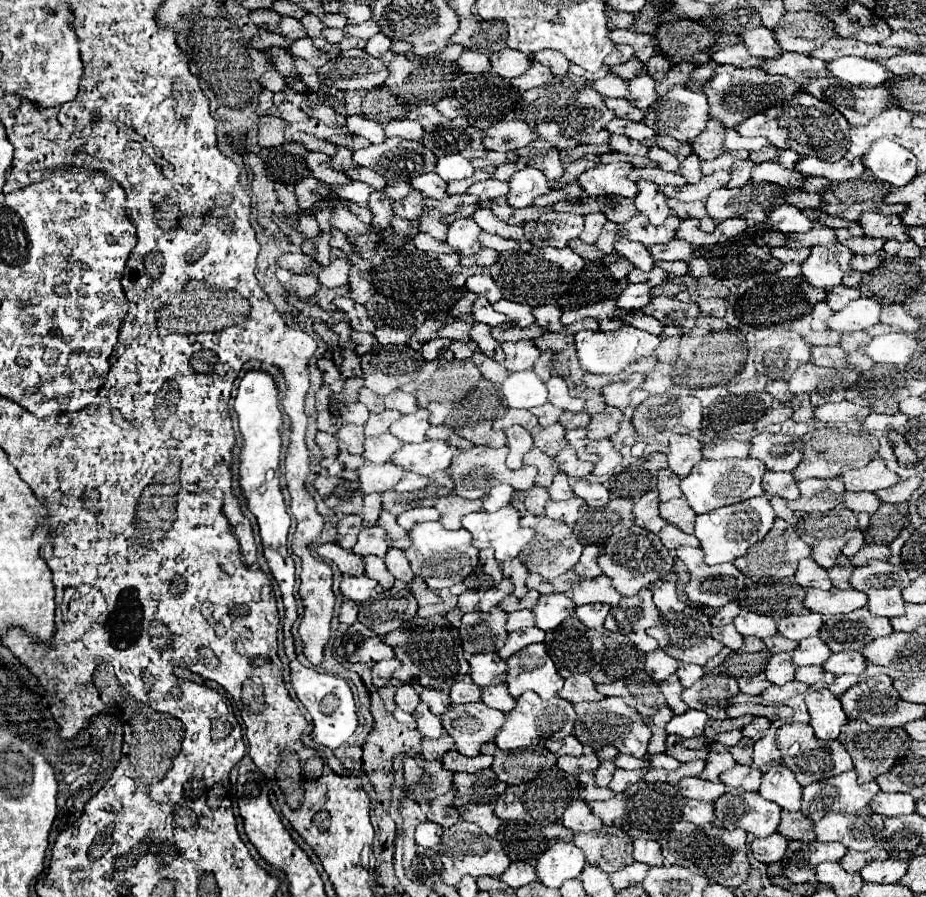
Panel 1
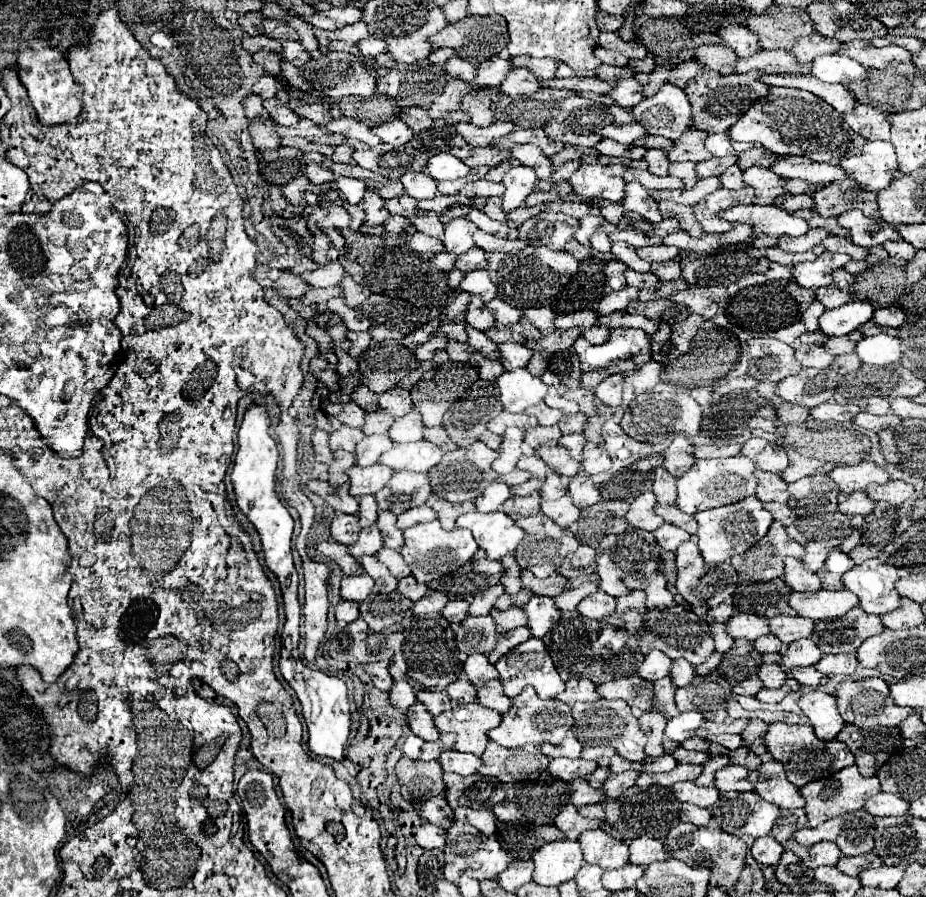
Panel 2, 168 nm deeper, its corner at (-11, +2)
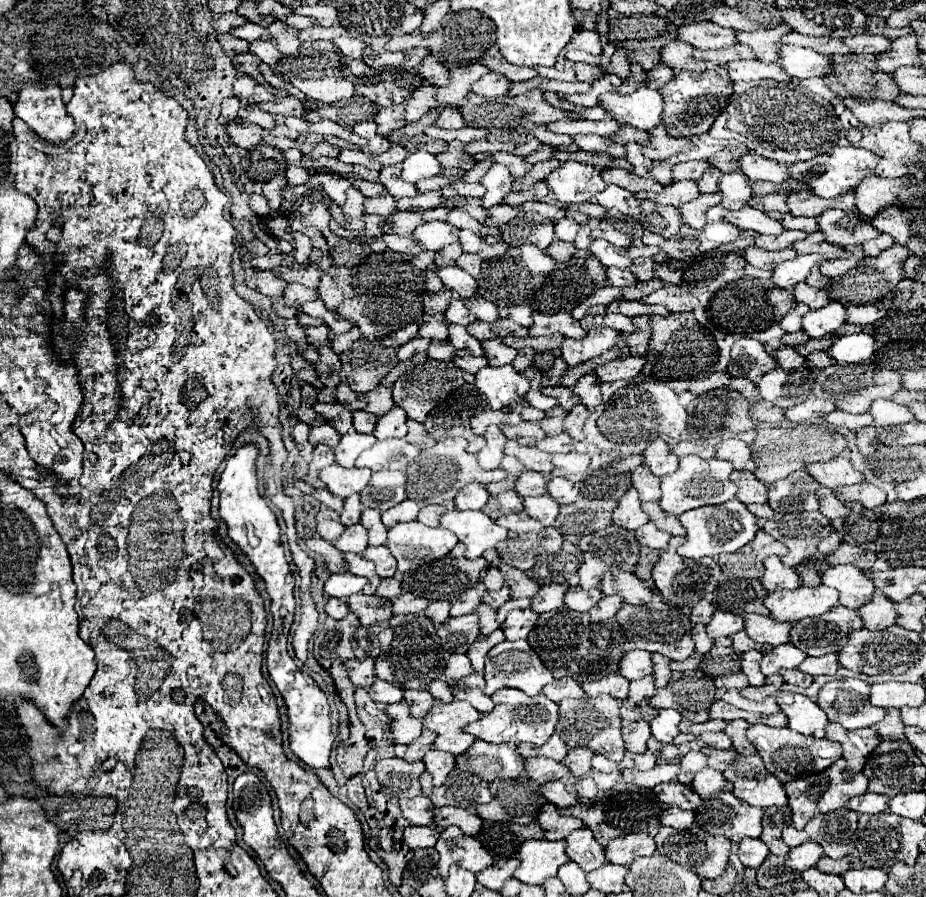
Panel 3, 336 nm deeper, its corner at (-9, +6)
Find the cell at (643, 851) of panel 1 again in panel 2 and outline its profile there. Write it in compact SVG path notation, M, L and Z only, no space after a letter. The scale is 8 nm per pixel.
M638 836L630 842L630 862L648 866L652 862L666 860L666 852L660 840L650 838L650 836Z

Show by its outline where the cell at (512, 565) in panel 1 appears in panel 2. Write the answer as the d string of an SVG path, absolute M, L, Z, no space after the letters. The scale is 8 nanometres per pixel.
M504 556L500 562L504 566L504 574L502 574L502 580L500 582L504 584L506 594L514 596L514 594L518 594L522 590L522 580L520 580L522 568L518 566L518 562L516 562L514 556Z

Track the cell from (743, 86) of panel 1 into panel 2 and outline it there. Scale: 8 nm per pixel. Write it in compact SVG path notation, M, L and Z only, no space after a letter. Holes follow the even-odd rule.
M704 70L700 72L696 78L692 78L684 90L688 90L688 98L692 100L692 108L694 108L694 128L706 130L708 134L714 132L726 132L732 128L732 124L738 122L738 118L752 106L756 104L762 96L770 94L768 84L764 84L760 80L762 74L758 72L748 72L748 74L718 74L714 70ZM712 100L712 102L710 102Z

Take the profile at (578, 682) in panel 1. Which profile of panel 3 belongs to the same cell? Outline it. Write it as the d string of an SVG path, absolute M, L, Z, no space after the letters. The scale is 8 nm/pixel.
M570 676L560 678L560 680L552 680L550 684L546 684L542 688L542 694L546 698L550 698L552 702L560 702L562 698L582 698L582 696L586 696L582 692L580 684L574 678L570 678Z

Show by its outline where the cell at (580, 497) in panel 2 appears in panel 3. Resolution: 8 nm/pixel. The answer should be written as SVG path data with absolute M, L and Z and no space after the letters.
M552 478L552 480L548 480L546 490L550 492L548 496L554 496L554 500L558 504L570 504L570 502L576 502L580 498L580 490L574 488L574 484L568 482L566 478Z

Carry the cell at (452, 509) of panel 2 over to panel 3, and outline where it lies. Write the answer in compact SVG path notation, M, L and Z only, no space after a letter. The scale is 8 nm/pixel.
M444 502L444 504L436 504L436 506L424 506L418 512L418 522L426 524L426 526L438 526L438 520L442 514L446 514L448 510L454 510L454 502Z

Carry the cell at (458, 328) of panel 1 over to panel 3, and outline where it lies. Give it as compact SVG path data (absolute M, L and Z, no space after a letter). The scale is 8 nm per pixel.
M434 314L430 316L426 322L420 324L418 336L434 340L434 338L448 338L448 324L444 322L446 318L442 314Z

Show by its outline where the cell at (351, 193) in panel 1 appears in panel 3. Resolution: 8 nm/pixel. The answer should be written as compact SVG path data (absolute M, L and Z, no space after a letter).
M314 174L314 176L310 176L310 180L304 186L294 188L294 192L304 194L306 190L316 188L316 184L338 206L342 206L342 200L346 200L346 188L350 188L350 182L338 174Z

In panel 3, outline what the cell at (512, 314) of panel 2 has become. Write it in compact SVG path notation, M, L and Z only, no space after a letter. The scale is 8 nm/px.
M482 296L466 298L464 304L466 304L468 310L470 310L478 320L482 320L482 322L494 322L494 320L498 320L498 308L496 308L492 302L484 300Z

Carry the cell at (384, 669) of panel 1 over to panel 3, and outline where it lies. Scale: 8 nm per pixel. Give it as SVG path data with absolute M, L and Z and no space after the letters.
M364 658L364 660L346 660L344 662L348 678L354 686L360 688L370 688L370 684L374 684L374 658Z

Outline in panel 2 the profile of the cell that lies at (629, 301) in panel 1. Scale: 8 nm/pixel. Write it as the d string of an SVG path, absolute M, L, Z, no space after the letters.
M626 286L624 290L620 292L612 292L606 296L606 300L600 300L598 304L598 314L612 314L612 312L618 312L618 310L626 310L630 302L638 300L638 288L632 288L632 286Z

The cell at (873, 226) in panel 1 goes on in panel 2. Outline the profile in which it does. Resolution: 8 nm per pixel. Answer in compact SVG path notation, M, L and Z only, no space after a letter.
M858 210L844 212L844 216L838 216L840 226L850 228L850 240L854 244L872 248L876 244L884 244L888 240L900 240L900 234L892 224L884 224L882 218L870 218L864 216Z

